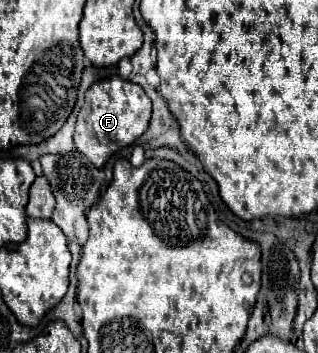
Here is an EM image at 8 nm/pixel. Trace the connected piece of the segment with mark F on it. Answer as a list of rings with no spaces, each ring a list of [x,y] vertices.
[[[122,77],[100,79],[86,91],[86,99],[76,121],[74,145],[82,155],[86,155],[88,161],[92,161],[96,167],[102,167],[112,153],[134,143],[146,131],[150,115],[152,103],[142,87]]]

